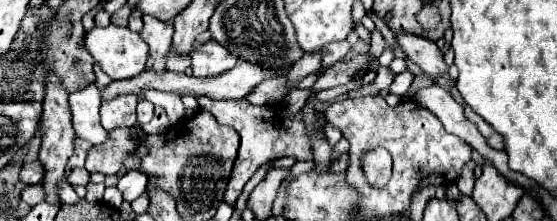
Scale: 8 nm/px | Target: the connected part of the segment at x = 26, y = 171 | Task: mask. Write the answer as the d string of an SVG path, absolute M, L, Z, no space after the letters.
M34 161L34 163L28 163L22 167L20 171L20 179L26 183L26 185L36 185L42 181L42 165L40 161Z

